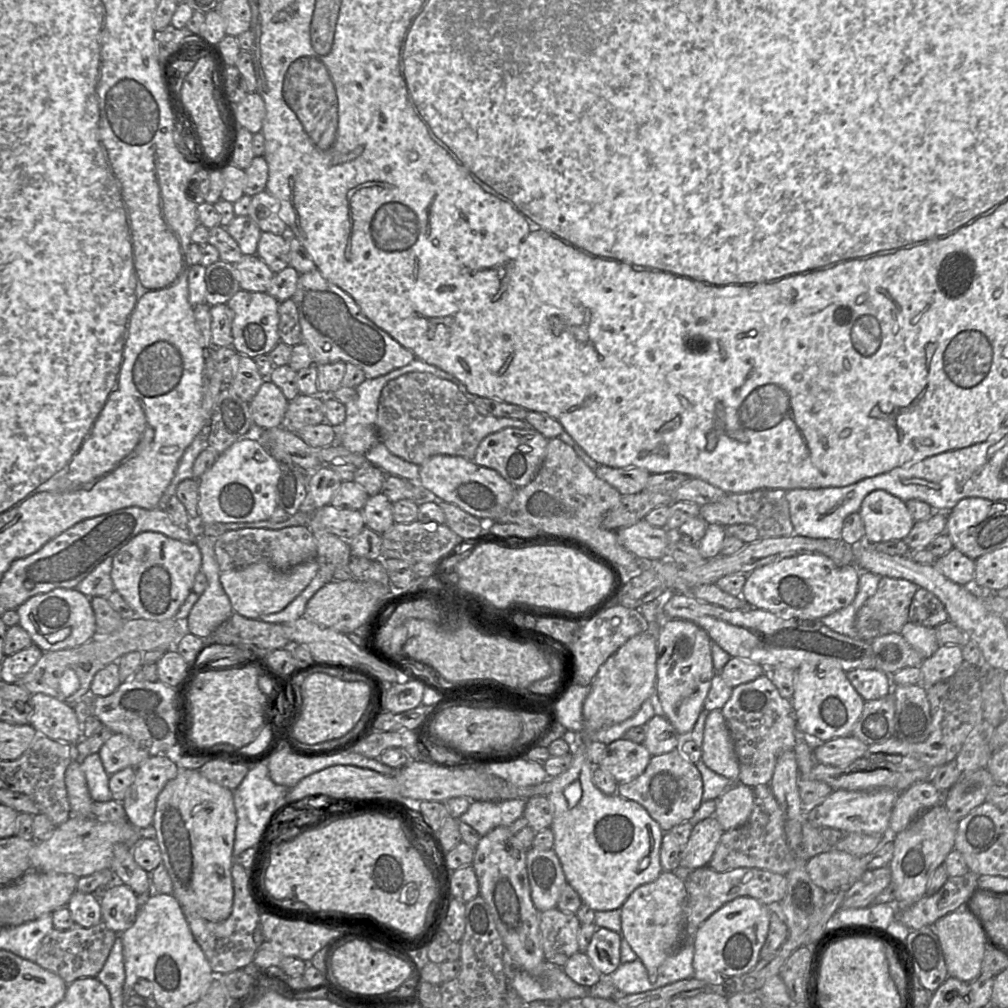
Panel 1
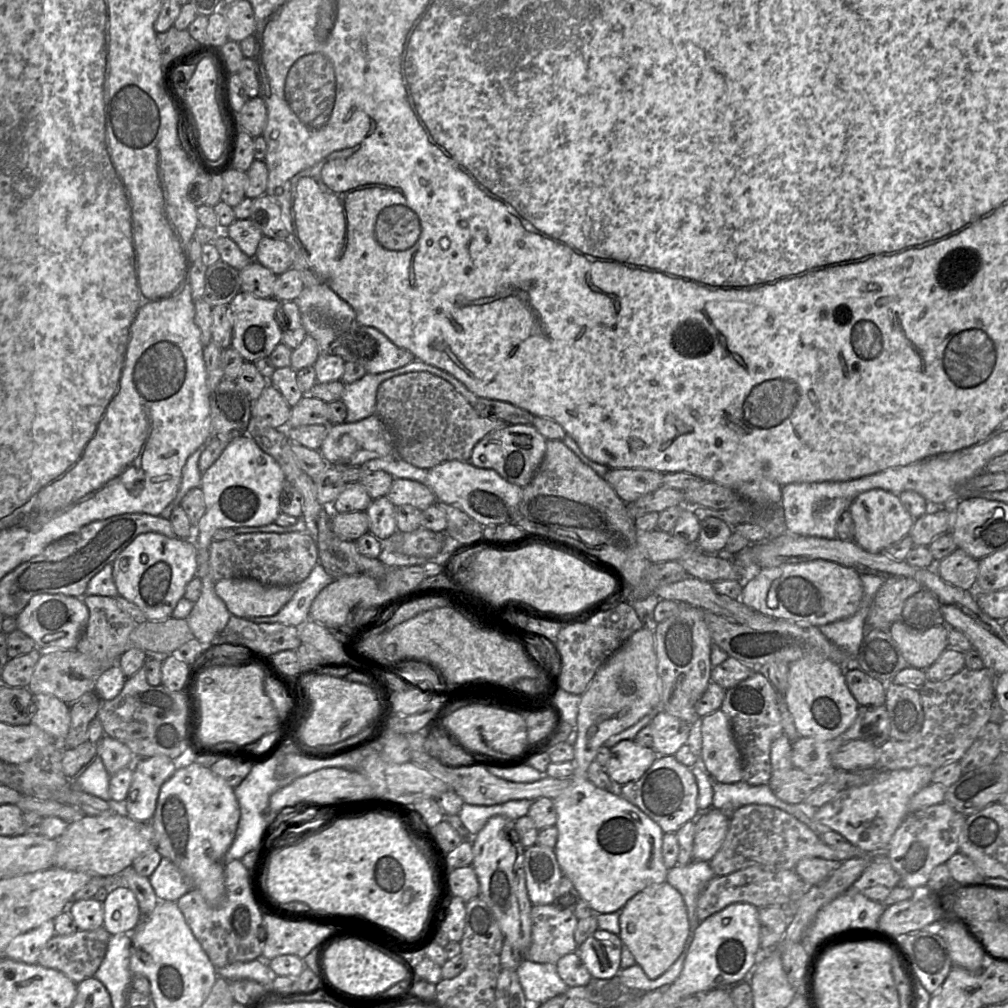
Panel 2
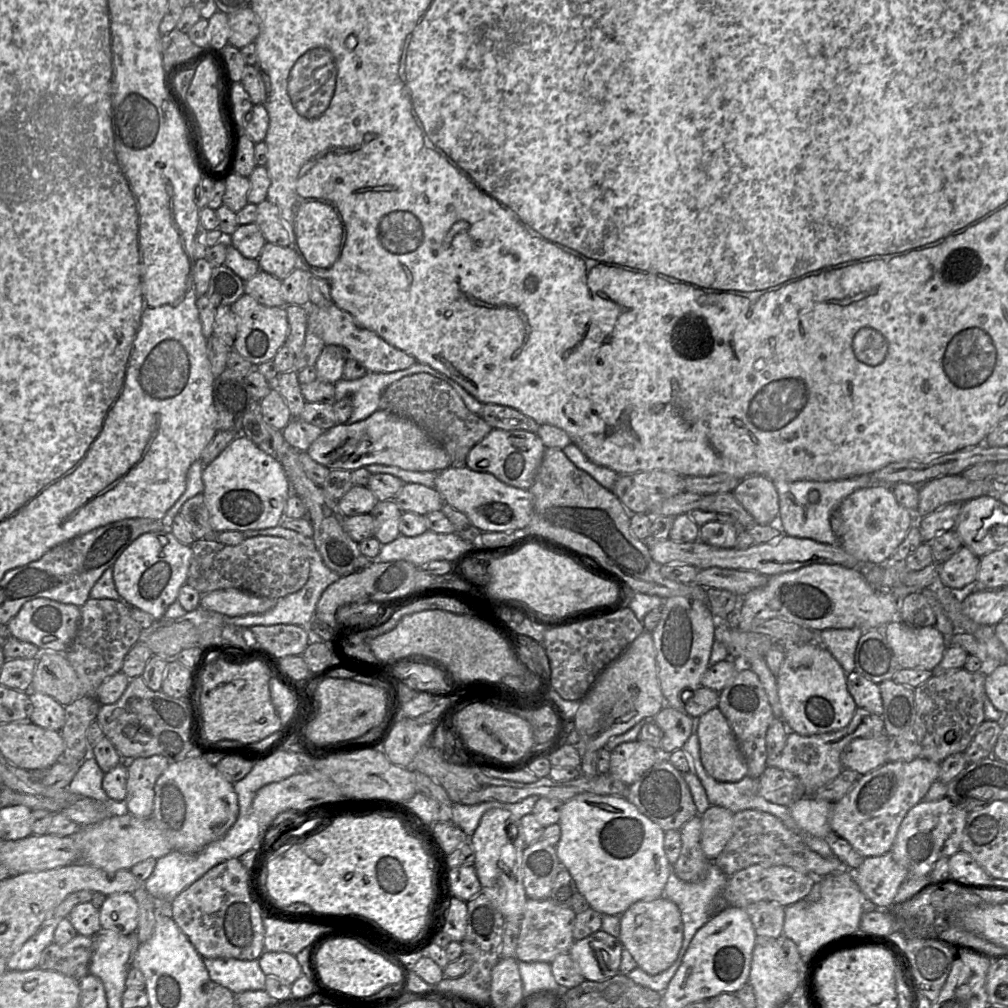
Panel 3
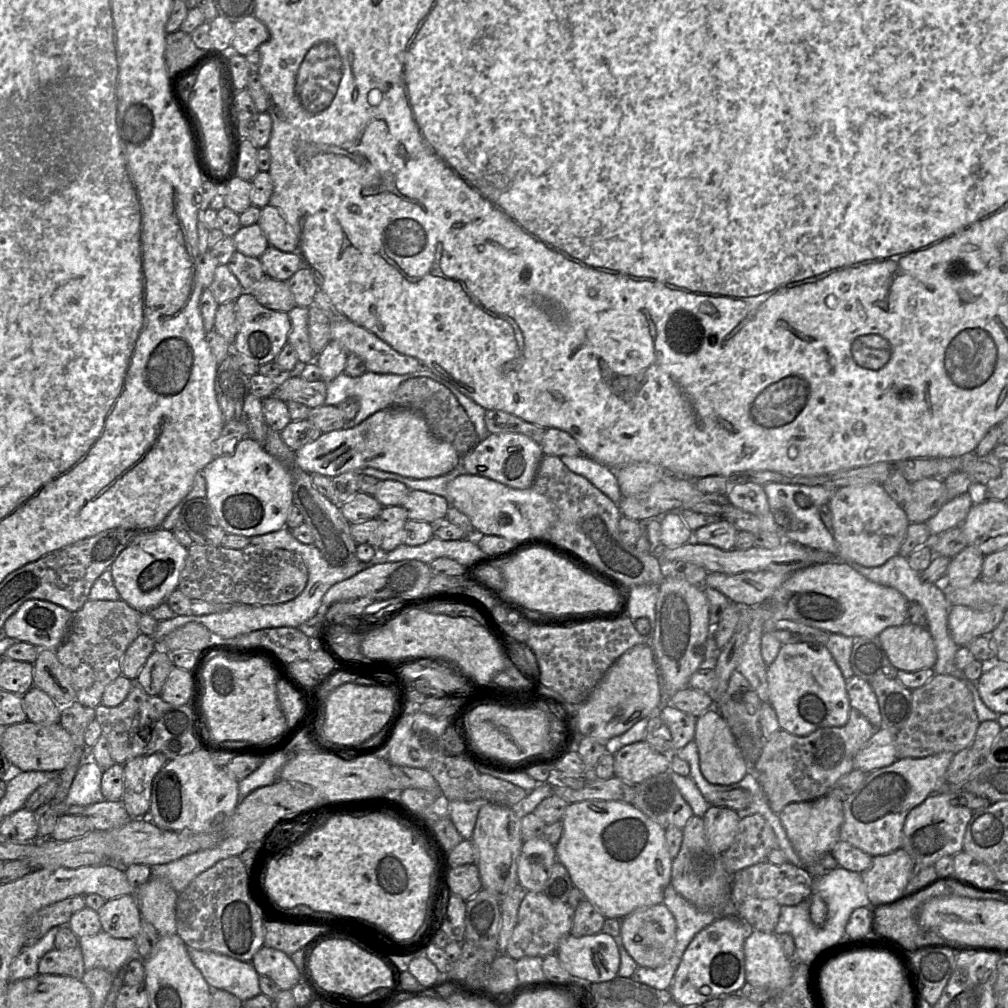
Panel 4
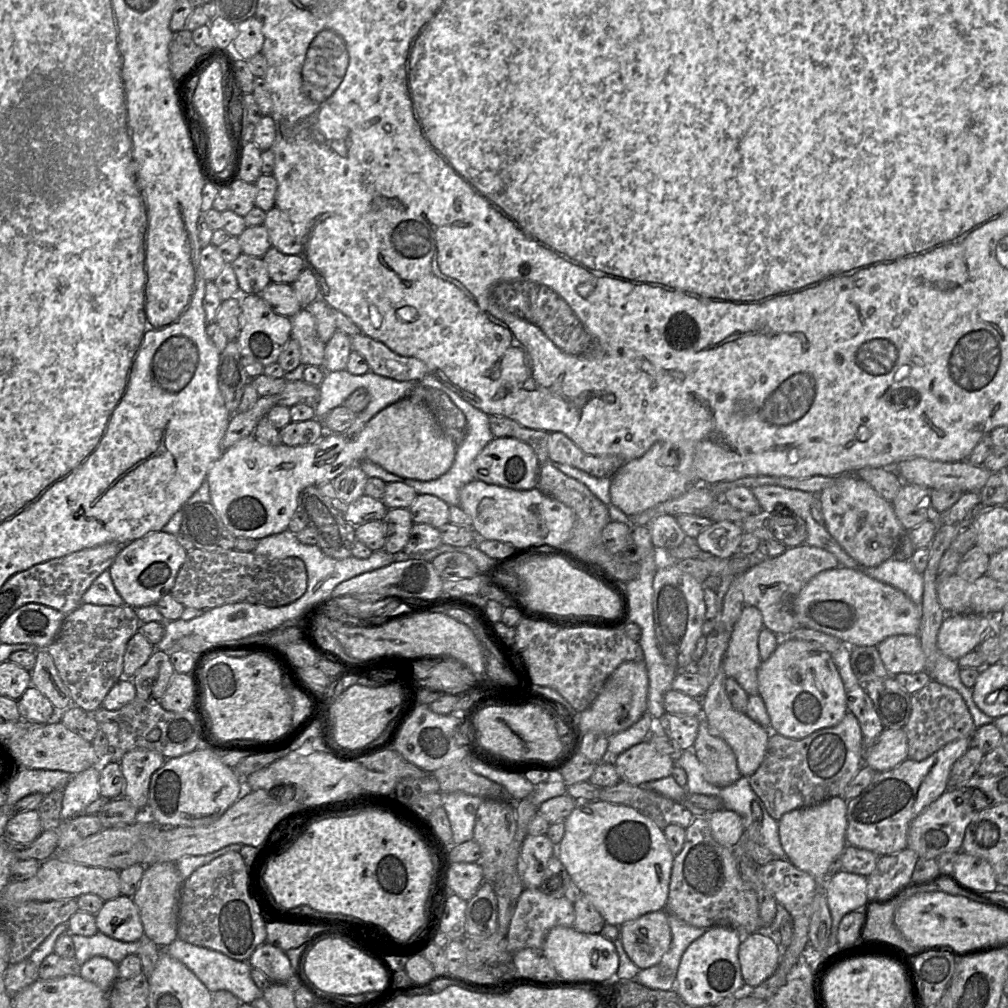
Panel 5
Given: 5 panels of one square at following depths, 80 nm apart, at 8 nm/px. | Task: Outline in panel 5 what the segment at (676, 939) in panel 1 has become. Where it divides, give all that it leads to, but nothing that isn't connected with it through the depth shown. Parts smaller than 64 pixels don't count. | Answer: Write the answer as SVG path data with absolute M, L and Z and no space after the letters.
M665 910L649 912L620 926L623 948L640 969L660 962L671 944L671 929Z

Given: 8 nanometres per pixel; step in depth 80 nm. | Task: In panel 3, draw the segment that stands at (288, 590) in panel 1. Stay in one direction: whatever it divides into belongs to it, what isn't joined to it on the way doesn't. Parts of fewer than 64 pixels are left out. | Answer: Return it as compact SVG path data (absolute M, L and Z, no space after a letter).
M229 588L202 595L200 607L227 617L235 617L265 613L277 604L277 600Z

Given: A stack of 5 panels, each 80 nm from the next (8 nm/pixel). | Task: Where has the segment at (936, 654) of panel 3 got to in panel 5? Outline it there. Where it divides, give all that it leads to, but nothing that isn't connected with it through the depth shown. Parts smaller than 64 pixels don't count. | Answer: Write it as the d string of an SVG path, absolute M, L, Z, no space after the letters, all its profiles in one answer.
M893 635L878 644L880 657L892 676L925 671L926 657L918 635Z

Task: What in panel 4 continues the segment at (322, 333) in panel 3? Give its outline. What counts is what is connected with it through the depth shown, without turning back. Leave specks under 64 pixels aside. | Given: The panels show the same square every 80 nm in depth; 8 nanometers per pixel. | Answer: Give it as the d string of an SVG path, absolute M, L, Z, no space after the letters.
M349 319L331 322L330 328L331 340L337 340L349 354L361 357L369 372L403 375L424 368L416 358L397 352L374 333Z

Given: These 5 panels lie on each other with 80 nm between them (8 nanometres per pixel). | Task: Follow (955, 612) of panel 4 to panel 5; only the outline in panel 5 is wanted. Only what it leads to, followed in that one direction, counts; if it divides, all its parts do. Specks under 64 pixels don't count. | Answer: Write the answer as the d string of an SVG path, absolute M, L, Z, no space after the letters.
M946 614L937 635L937 647L941 653L953 660L958 660L977 649L988 636L995 634L998 616L978 614Z

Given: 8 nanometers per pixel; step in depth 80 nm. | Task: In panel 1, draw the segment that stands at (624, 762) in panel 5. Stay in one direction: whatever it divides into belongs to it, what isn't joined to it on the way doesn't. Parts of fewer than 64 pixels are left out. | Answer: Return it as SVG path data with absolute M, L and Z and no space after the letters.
M618 739L607 745L599 767L608 772L617 783L627 783L640 776L652 755L643 744Z

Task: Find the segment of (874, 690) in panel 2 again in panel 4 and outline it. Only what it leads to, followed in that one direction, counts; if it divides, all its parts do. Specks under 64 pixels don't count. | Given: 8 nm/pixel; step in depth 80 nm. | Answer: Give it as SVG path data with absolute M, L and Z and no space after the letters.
M853 675L846 680L846 690L851 708L863 714L875 729L881 728L879 704L871 684Z

